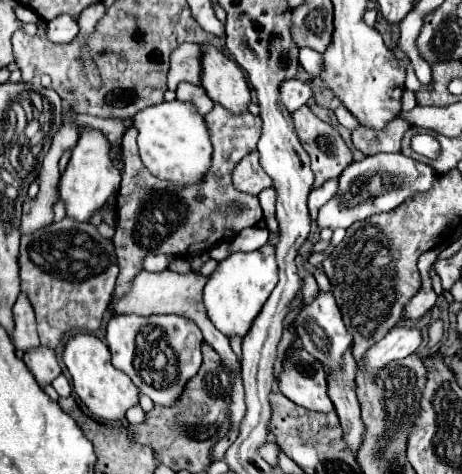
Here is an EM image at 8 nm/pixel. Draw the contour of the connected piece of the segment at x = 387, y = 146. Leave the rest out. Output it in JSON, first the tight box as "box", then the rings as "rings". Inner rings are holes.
{"box":[352,119,410,155],"rings":[[[394,119],[382,133],[374,133],[374,129],[362,129],[358,125],[352,131],[352,145],[362,151],[364,155],[376,155],[376,153],[398,153],[402,135],[410,129],[410,123],[404,119]]]}

